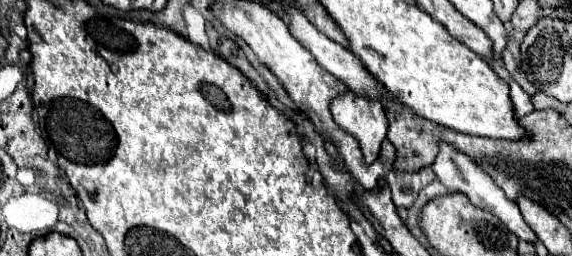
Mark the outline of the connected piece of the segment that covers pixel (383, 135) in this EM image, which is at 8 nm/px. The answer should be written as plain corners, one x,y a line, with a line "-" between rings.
351,91
331,103
333,121
359,141
363,159
371,165
379,157
381,143
387,139
389,119
381,103
369,103

